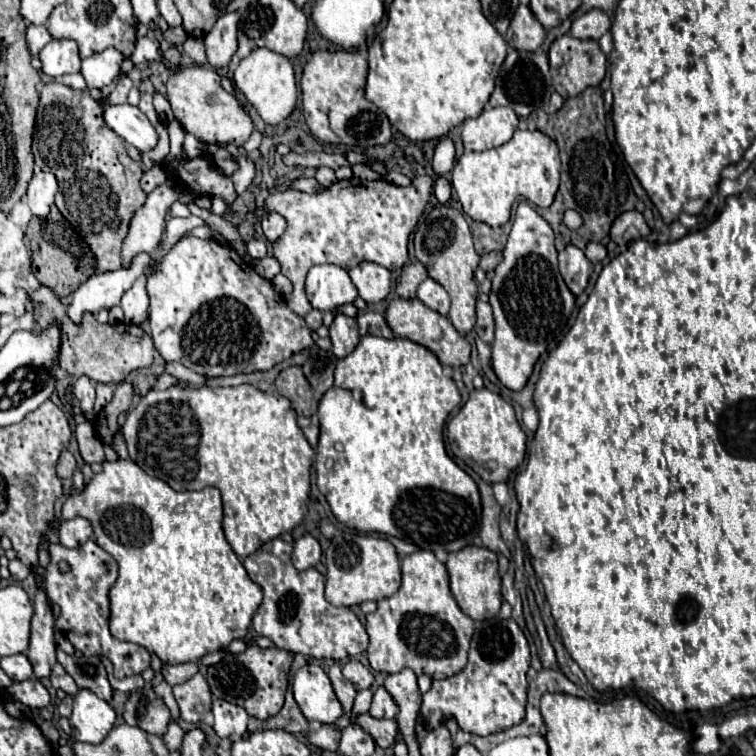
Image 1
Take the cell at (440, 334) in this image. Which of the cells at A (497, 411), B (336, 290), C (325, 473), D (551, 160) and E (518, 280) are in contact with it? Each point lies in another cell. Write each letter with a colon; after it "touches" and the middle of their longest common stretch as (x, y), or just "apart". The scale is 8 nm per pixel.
A: apart
B: apart
C: touches (423, 346)
D: apart
E: apart

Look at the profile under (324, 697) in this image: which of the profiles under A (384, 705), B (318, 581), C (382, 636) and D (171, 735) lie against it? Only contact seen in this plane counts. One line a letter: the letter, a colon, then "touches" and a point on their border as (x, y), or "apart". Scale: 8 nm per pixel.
A: apart
B: touches (315, 660)
C: apart
D: apart

